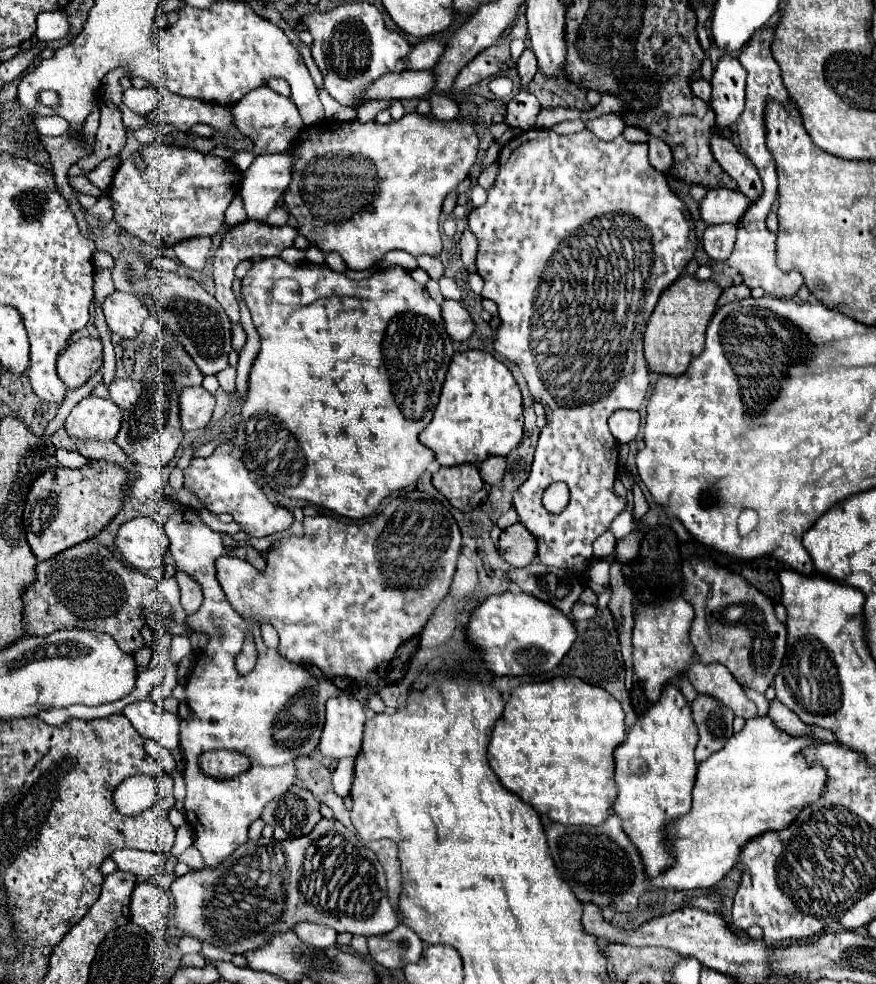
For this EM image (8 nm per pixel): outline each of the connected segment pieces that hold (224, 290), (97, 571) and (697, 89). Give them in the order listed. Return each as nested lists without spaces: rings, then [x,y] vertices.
[[[241,222],[229,230],[223,232],[221,246],[213,252],[213,280],[215,280],[215,298],[217,302],[225,308],[227,316],[231,318],[233,324],[241,324],[241,314],[239,314],[239,300],[233,294],[233,278],[235,278],[235,268],[241,260],[249,258],[259,258],[259,256],[279,256],[285,248],[293,246],[293,240],[297,238],[297,230],[293,226],[269,226],[265,222]]]
[[[85,540],[55,558],[39,562],[35,574],[37,580],[21,596],[27,634],[43,636],[63,628],[99,630],[111,634],[125,654],[135,654],[145,644],[141,636],[145,624],[143,612],[157,612],[163,618],[173,616],[173,608],[163,598],[157,582],[125,566],[97,540]]]
[[[693,78],[693,80],[691,80],[691,90],[693,90],[693,94],[695,94],[697,98],[701,98],[703,102],[709,102],[709,100],[711,100],[711,86],[709,86],[707,80],[703,80],[703,78]]]

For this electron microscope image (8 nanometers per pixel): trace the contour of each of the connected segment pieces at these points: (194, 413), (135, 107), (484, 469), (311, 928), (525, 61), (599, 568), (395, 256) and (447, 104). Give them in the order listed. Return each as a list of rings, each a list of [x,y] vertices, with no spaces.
[[[197,386],[191,390],[181,390],[179,392],[181,428],[185,432],[205,428],[207,422],[211,420],[213,406],[215,406],[215,396],[211,396],[203,386]]]
[[[129,88],[123,90],[123,104],[135,114],[143,116],[149,114],[159,104],[159,96],[155,88]]]
[[[489,456],[481,466],[479,466],[479,472],[481,472],[481,478],[487,482],[487,484],[499,484],[503,474],[505,474],[505,458],[503,456]]]
[[[299,922],[295,924],[295,934],[299,934],[299,938],[303,938],[303,942],[307,942],[309,946],[315,948],[327,948],[335,944],[337,932],[331,930],[329,926],[321,926],[315,922]]]
[[[525,50],[517,62],[517,72],[521,76],[521,86],[525,88],[533,76],[535,76],[535,56],[531,56],[533,52],[531,50]]]
[[[599,560],[599,562],[593,562],[591,568],[589,568],[589,576],[587,576],[587,584],[589,588],[599,596],[605,586],[609,584],[609,560]]]
[[[393,250],[393,252],[387,252],[385,258],[377,264],[377,270],[387,270],[387,268],[393,268],[393,266],[399,266],[399,268],[411,272],[411,270],[415,270],[415,258],[409,252]]]
[[[433,92],[429,104],[431,104],[433,116],[437,120],[441,120],[441,122],[451,122],[451,120],[459,118],[459,106],[451,98],[447,100],[447,96],[443,96],[443,94],[435,94]]]

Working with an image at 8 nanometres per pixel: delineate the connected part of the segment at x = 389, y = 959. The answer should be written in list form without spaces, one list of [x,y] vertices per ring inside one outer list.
[[[399,924],[389,934],[369,938],[371,958],[385,968],[403,968],[405,964],[417,962],[421,958],[421,952],[421,938],[403,924]]]

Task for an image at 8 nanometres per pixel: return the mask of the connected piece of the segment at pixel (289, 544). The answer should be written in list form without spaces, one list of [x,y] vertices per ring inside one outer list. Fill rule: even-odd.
[[[419,490],[407,492],[407,494],[399,496],[399,498],[393,498],[379,516],[375,516],[371,522],[363,522],[361,526],[359,524],[345,524],[345,522],[341,522],[341,520],[337,520],[333,516],[305,516],[303,526],[305,526],[305,536],[301,536],[301,538],[297,538],[297,536],[285,538],[275,550],[269,552],[269,556],[267,556],[267,570],[261,572],[261,574],[260,572],[257,574],[255,569],[244,560],[237,560],[237,558],[231,558],[231,556],[219,558],[219,562],[217,562],[217,578],[219,578],[219,584],[221,584],[223,592],[227,594],[231,606],[243,618],[255,618],[255,620],[259,620],[259,624],[265,624],[265,622],[271,620],[271,626],[277,630],[279,640],[281,640],[279,652],[287,660],[291,660],[295,664],[315,664],[325,674],[351,678],[355,682],[367,682],[369,686],[377,688],[377,686],[383,684],[385,670],[387,670],[389,662],[393,660],[397,648],[405,640],[417,636],[423,630],[423,626],[431,618],[433,610],[447,596],[449,586],[451,586],[451,580],[453,580],[453,574],[455,574],[459,550],[461,550],[461,532],[459,532],[459,526],[455,524],[453,516],[449,514],[449,510],[439,500],[435,500],[429,494],[419,492]]]

